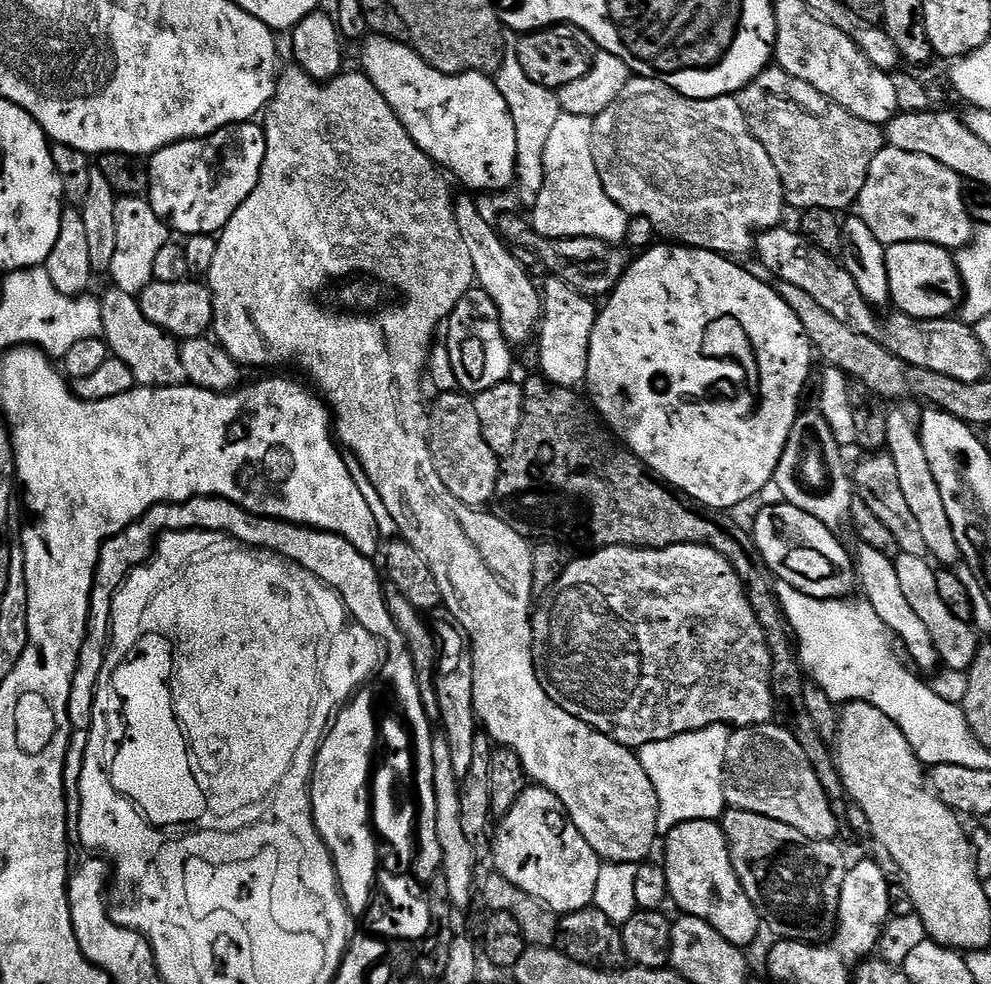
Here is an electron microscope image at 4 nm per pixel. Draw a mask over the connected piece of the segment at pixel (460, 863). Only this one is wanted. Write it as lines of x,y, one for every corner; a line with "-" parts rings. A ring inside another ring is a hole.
436,734
432,737
431,749
434,753
434,794
436,802
436,821
438,822
438,846
442,846
442,875
446,878
448,903
453,909
468,908
474,900
474,884
476,862
472,854
473,841
468,839
466,830
462,830
462,802
460,796
460,779
454,774
452,754
446,737

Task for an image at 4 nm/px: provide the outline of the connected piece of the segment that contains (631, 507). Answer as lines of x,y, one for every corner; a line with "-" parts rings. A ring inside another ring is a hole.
535,374
528,381
523,381
522,387
524,389
524,413
522,414
522,426
518,430
518,438
514,442
514,450
510,450
510,454
503,457
500,466
500,476
504,480
502,486
497,486
496,489
500,491
500,504
498,504
498,514
496,517
502,522
506,522
506,526
510,526
510,530
514,530
518,535
523,536
529,542
552,542
571,546
577,544
578,547
584,548
580,550
595,550
598,548
613,548
621,544
627,548
668,548
671,544
704,544
708,548
713,548
718,554
722,554
734,566
734,570
742,578
744,589
748,595
750,606
754,610
754,614
758,618
758,622
764,631
766,638
766,646
770,650
770,690
772,697
776,703
776,711
779,719
782,721
784,727
790,730
790,734
794,734
794,738
798,738
798,746
802,746
802,751
806,753
806,758
810,758
810,762
814,766
814,774
818,774
818,782
822,782
822,790
826,790
828,799
833,802
840,802
845,799
846,793
844,790
844,783
840,777
840,769
837,768
834,759
833,749
830,747
829,741
822,738
822,734
818,734
818,726
814,726
814,718
810,718
809,712
806,710
806,690
804,685
806,683
806,673
800,662
800,653
798,645
794,639
792,627
788,624
788,616
784,613
782,602
778,598
778,590
776,589
777,578
776,575
770,570
770,566
766,566
766,562
762,558
762,554
758,550
755,539
747,527
739,528
734,521
731,520
731,515
725,514
723,511
707,508
706,505
700,504
694,498
687,496
682,490
673,488
671,484
664,483
659,476
655,475
648,469
643,462
638,459
631,450
623,447
619,440
612,435
611,431
602,423
599,416
596,414
595,408
579,391
571,388
558,388
555,384
549,384
544,379
543,375
-
516,474
528,474
528,482
524,488
516,488
514,486
514,478

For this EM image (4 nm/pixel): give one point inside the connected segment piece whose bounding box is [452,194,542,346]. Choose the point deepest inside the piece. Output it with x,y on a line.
499,274

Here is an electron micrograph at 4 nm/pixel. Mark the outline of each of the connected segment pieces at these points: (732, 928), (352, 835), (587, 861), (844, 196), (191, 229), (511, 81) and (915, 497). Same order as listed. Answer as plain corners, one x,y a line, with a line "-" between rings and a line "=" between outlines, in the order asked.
715,820
682,822
666,833
665,840
662,867
671,903
676,903
683,915
702,918
702,922
714,926
726,942
747,949
760,928
762,932
762,921
734,870
723,827
=
366,692
356,700
346,704
336,715
325,736
321,739
320,748
316,752
315,766
312,767
312,781
309,792
312,802
312,817
316,819
316,828
320,831
332,862
336,867
336,879
340,882
340,894
344,897
344,904
349,912
366,911
368,886
374,874
373,871
373,835
368,832
368,811
365,811
364,784
367,777
368,751
374,742
372,733
372,718
369,712
369,700
=
529,786
514,806
499,821
492,840
495,871
505,876
518,890
534,894
558,914
593,907
594,890
598,887
600,855
582,838
578,826
566,814
562,802
550,790
=
779,66
765,68
761,76
749,82
739,92
738,99
742,106
742,114
754,134
754,138
758,138
758,142
762,142
766,154
770,154
770,162
774,162
774,170
778,170
778,178
784,187
784,199
789,209
828,208
831,212
839,213
841,211
840,208
851,209
855,205
856,199
860,197
862,186
866,186
866,174
870,174
870,162
874,162
876,155
886,147
886,132
881,125
871,124
846,110
842,110
842,106
833,104
831,100
826,99
822,94
818,94
818,90
814,90
814,86
810,86
810,82
802,82
802,78
794,78
790,74
786,74
=
259,123
231,124
220,128
213,136
202,140
183,140
152,153
147,161
149,206
162,218
173,233
181,232
181,237
216,236
224,231
230,218
250,198
258,186
262,162
266,158
266,134
=
515,47
504,49
503,57
495,69
496,89
506,98
506,106
510,110
510,118
514,118
514,134
516,135
516,184
520,188
520,200
526,209
532,210
538,202
539,191
542,190
544,176
543,154
546,142
549,141
550,130
561,114
560,97
546,86
538,86
538,82
530,82
526,78
526,70
522,70
522,62
518,62
=
888,412
886,452
894,458
894,466
898,466
898,482
902,485
902,494
906,494
906,503
910,505
918,527
922,529
928,556
933,561
941,560
944,563
941,565
952,566
955,560
961,559
958,538
954,538
954,526
950,526
946,505
942,503
942,493
938,491
938,482
934,482
934,474
930,471
930,462
926,462
926,450
922,450
917,425
904,412

